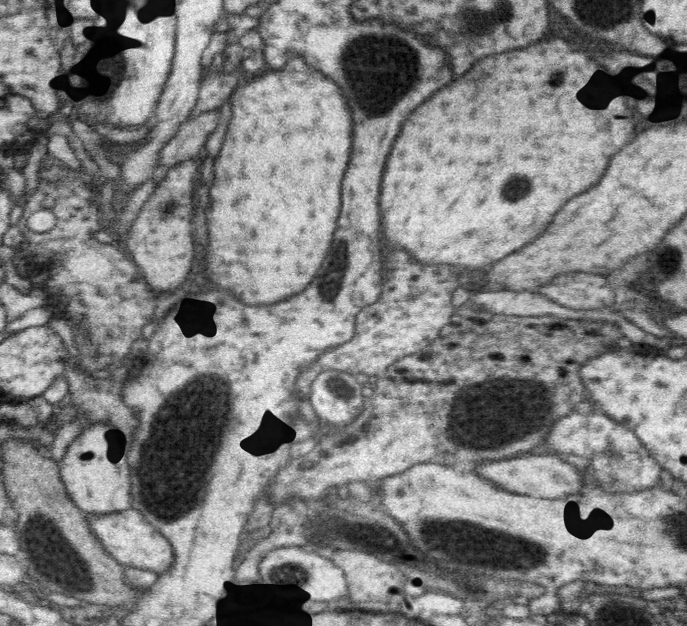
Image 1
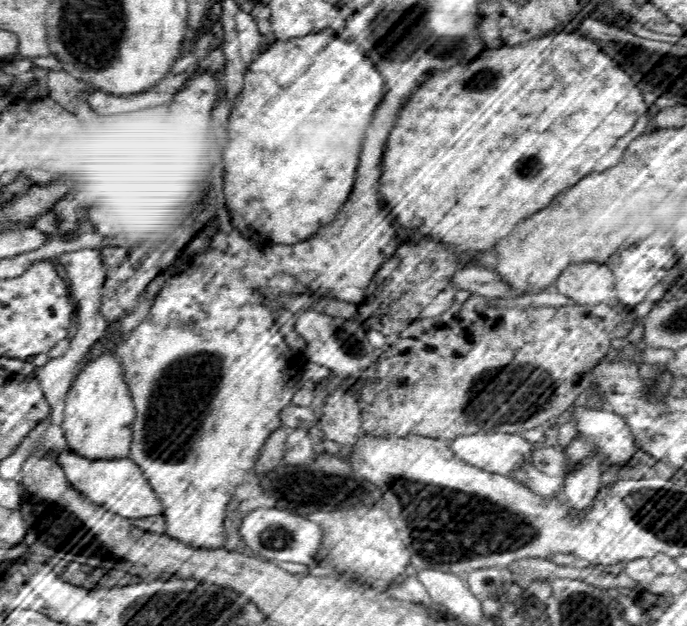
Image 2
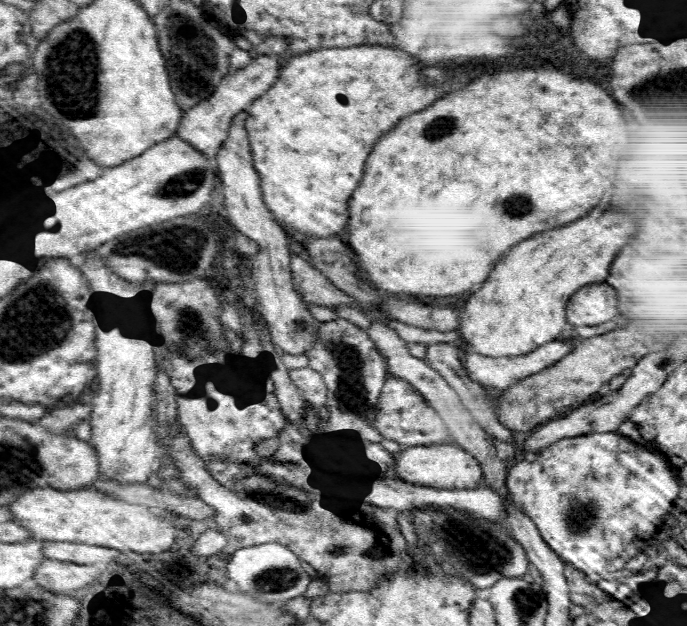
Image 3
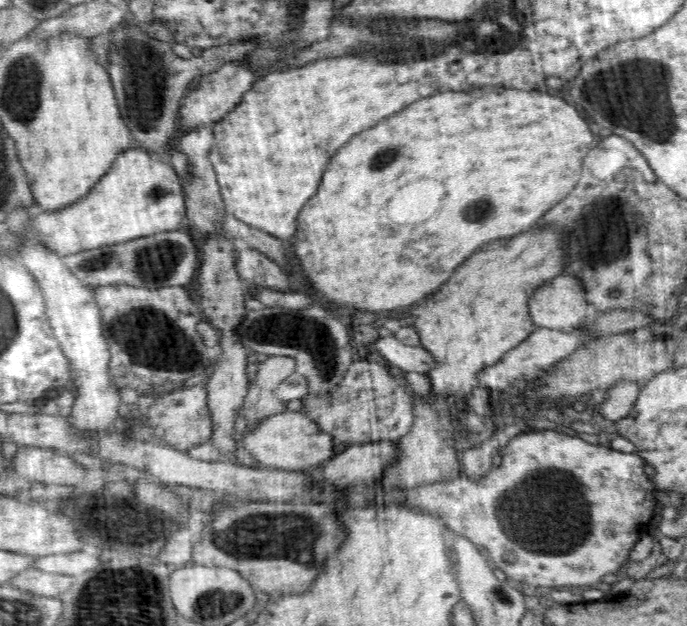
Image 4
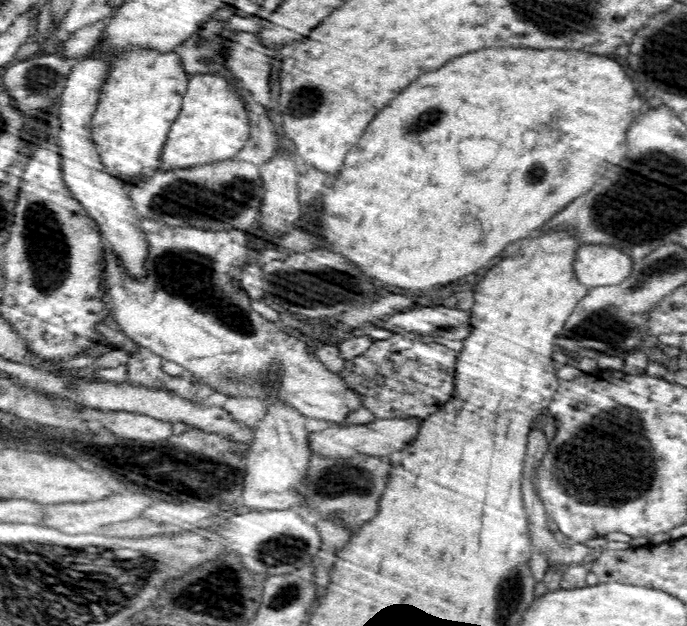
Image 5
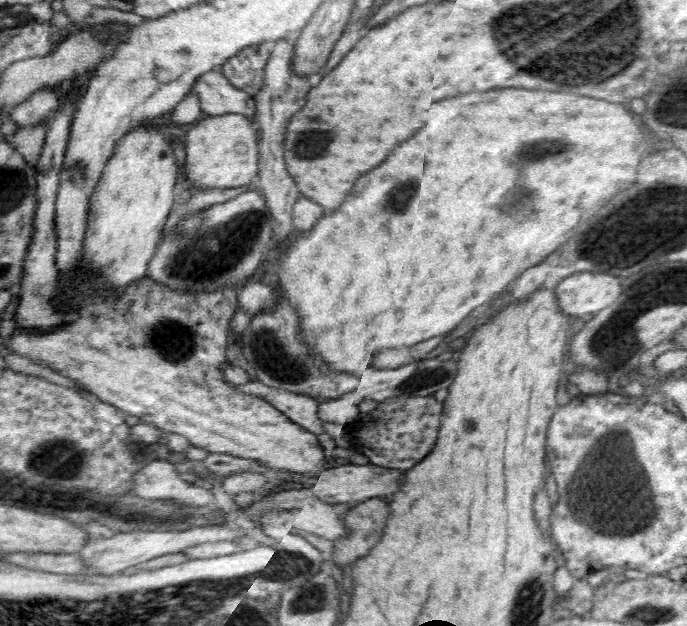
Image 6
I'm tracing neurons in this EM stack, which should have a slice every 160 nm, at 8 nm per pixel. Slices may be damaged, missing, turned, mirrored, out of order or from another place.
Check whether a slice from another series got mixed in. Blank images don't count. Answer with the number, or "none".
none

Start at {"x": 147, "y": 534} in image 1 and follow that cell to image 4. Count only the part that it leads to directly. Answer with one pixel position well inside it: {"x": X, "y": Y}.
{"x": 0, "y": 523}

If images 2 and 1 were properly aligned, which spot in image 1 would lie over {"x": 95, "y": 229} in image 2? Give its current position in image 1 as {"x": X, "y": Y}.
{"x": 95, "y": 279}

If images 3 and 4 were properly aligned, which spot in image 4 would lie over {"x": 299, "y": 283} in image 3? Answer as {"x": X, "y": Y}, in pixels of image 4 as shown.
{"x": 268, "y": 291}

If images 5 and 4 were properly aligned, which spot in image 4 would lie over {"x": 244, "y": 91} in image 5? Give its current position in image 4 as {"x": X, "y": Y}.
{"x": 184, "y": 151}

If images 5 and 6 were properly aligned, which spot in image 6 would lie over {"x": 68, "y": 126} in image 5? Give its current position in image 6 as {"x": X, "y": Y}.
{"x": 68, "y": 199}

